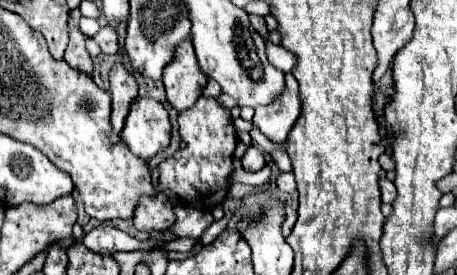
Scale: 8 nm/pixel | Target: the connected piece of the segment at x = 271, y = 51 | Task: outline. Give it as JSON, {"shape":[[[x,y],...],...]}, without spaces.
{"shape":[[[266,43],[266,53],[268,53],[268,61],[272,65],[276,65],[276,68],[284,71],[284,73],[291,73],[294,65],[296,65],[296,57],[294,54],[284,49],[284,47],[280,47],[280,45]]]}

